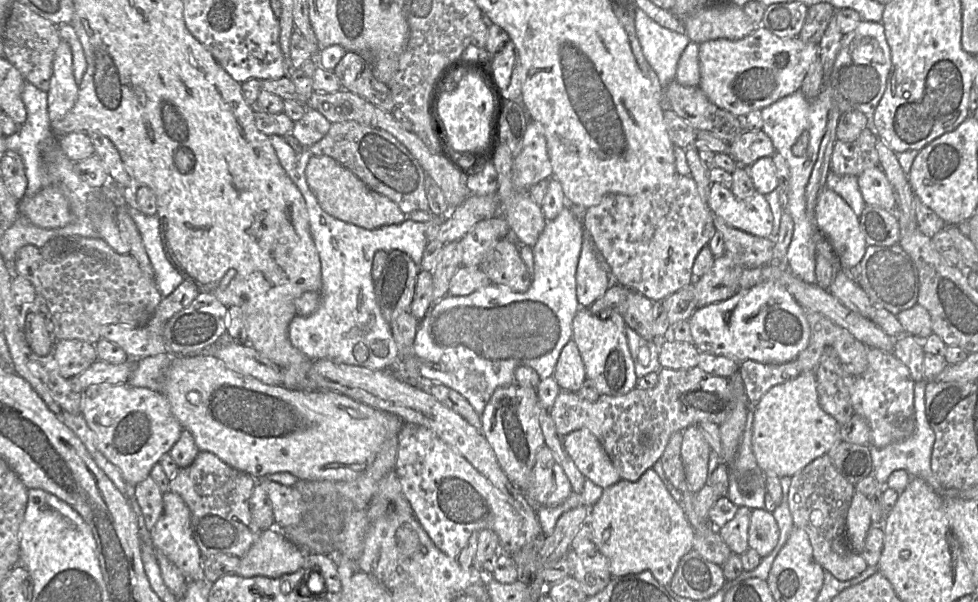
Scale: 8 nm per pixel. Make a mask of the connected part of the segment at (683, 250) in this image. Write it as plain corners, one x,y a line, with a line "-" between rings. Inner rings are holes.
678,173
666,184
636,195
605,195
599,204
586,209
583,224
593,239
600,259
607,263
613,280
652,301
662,301
693,283
694,261
716,232
714,214
700,197
694,179

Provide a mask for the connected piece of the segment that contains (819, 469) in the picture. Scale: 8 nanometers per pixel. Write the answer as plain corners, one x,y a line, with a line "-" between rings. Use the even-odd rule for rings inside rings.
825,454
791,477
789,510
794,526
804,530
813,549
815,561
839,581
848,581
866,570
866,561
854,552
846,537
846,519
855,488

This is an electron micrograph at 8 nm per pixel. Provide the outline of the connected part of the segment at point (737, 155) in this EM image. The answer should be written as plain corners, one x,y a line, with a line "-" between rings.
743,130
729,147
730,155
743,167
749,167
761,157
772,157
776,152
772,140
763,130

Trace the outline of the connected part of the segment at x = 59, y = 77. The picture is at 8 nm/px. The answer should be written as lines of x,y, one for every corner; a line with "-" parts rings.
61,39
53,61
53,74
48,94
50,122
65,116
75,105
79,92
73,73
71,47

